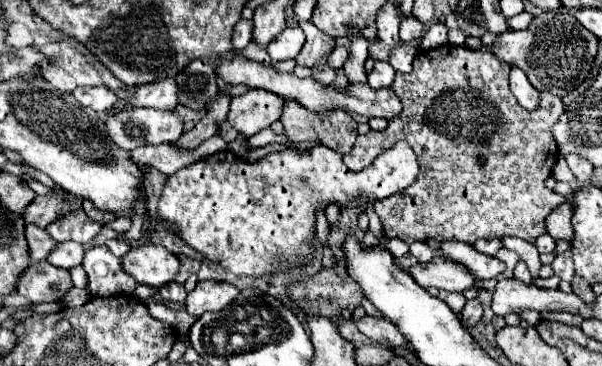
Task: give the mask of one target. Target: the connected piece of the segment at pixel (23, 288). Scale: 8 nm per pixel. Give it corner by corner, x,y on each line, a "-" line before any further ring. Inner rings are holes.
49,262
31,264
17,282
17,292
33,304
55,302
71,288
71,276
63,268
55,268

